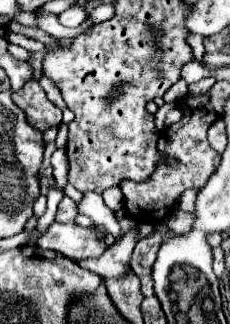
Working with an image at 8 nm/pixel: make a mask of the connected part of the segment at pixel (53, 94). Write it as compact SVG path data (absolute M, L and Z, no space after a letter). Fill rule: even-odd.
M41 77L39 79L39 85L45 89L45 93L47 93L47 99L53 103L53 105L57 105L59 109L65 109L67 105L65 105L65 101L63 101L63 97L61 97L61 91L59 91L59 87L49 79L49 77Z

